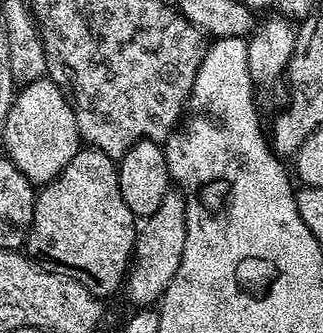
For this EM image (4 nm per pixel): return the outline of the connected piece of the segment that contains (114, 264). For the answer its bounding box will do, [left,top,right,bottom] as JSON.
[25,149,137,297]

